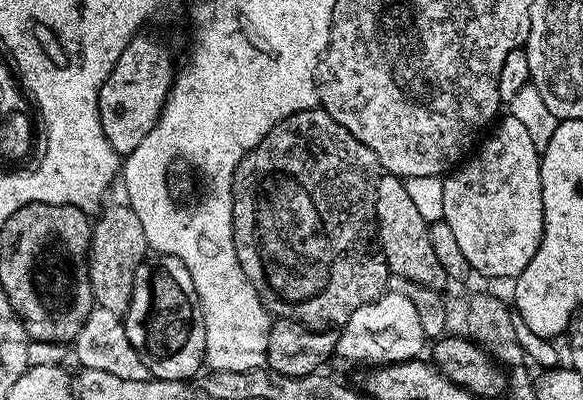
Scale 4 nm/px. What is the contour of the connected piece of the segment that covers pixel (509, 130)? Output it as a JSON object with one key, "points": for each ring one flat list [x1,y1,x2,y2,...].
{"points":[[506,115,497,122,497,125,493,132,477,146,478,157,471,156,463,160,457,168,445,174,442,182,444,187,442,220,448,223,448,227,452,227,460,251,464,251,464,259,468,259,470,268,475,274,483,273,486,277,516,279,524,271,524,267,532,263,532,255,536,255,542,242,544,227,542,163,536,143,532,143,528,130,517,119]]}

